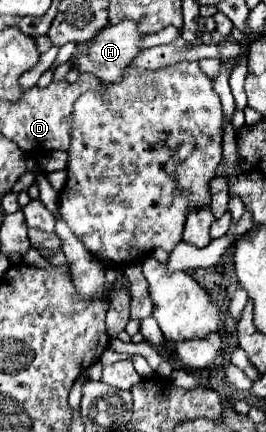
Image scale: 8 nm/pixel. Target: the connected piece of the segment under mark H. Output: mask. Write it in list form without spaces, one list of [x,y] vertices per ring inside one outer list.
[[[126,20],[126,22],[114,24],[114,26],[108,24],[92,40],[76,44],[76,50],[74,50],[76,62],[74,62],[74,66],[80,72],[90,72],[90,74],[98,76],[104,82],[120,82],[122,74],[132,66],[134,58],[140,54],[138,42],[140,42],[140,32],[138,32],[134,22]]]

